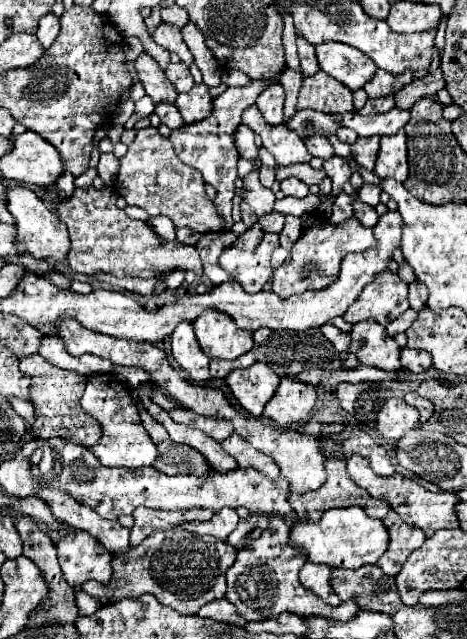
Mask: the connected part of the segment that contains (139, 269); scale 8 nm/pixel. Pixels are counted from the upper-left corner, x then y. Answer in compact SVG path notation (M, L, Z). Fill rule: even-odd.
M87 186L81 188L81 198L73 196L59 204L59 218L67 226L71 238L67 262L73 272L93 276L101 270L117 278L157 278L171 270L193 270L199 278L203 276L195 246L183 246L177 238L170 242L159 238L147 222L127 218L127 214L115 206L115 200L117 196L111 188L95 190Z

